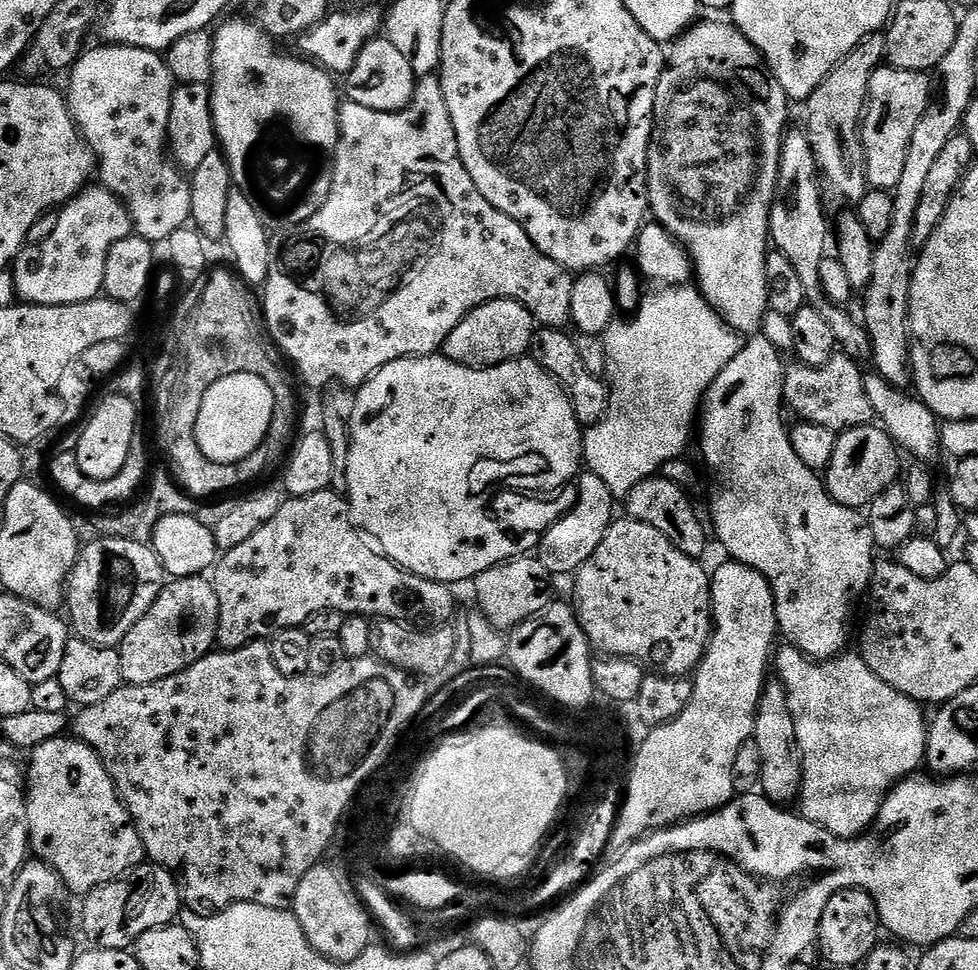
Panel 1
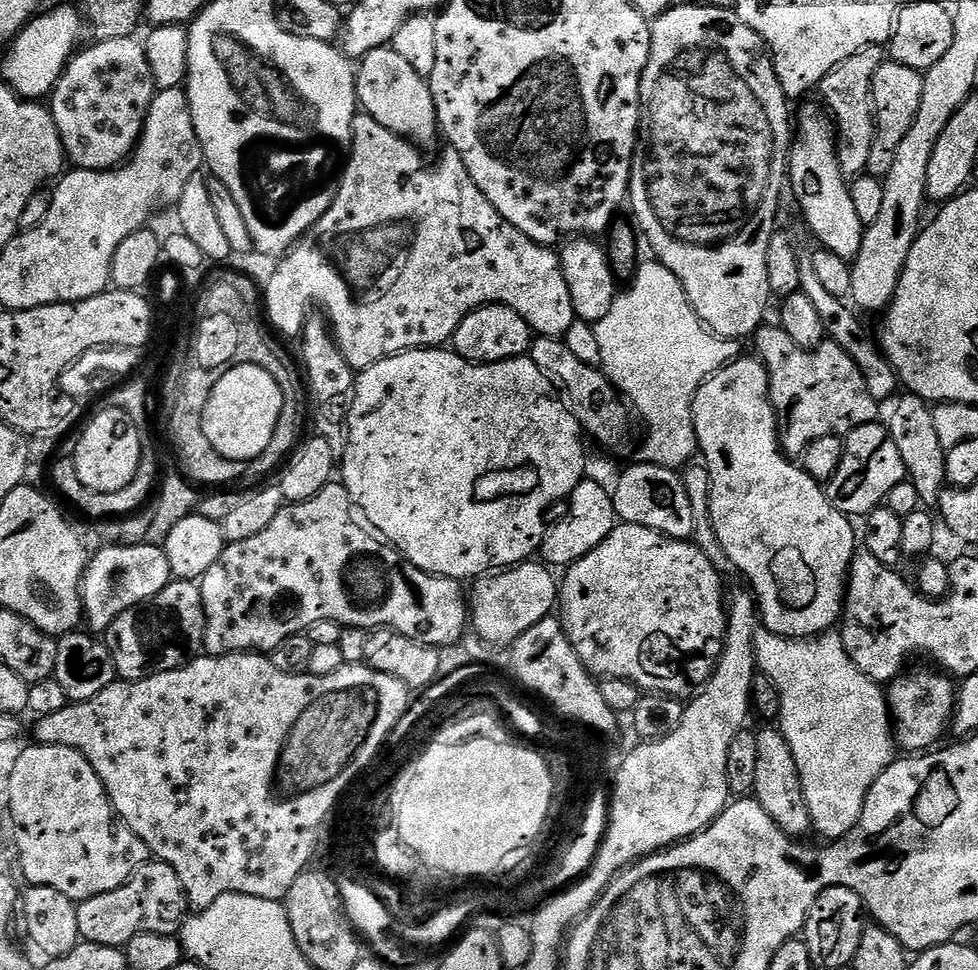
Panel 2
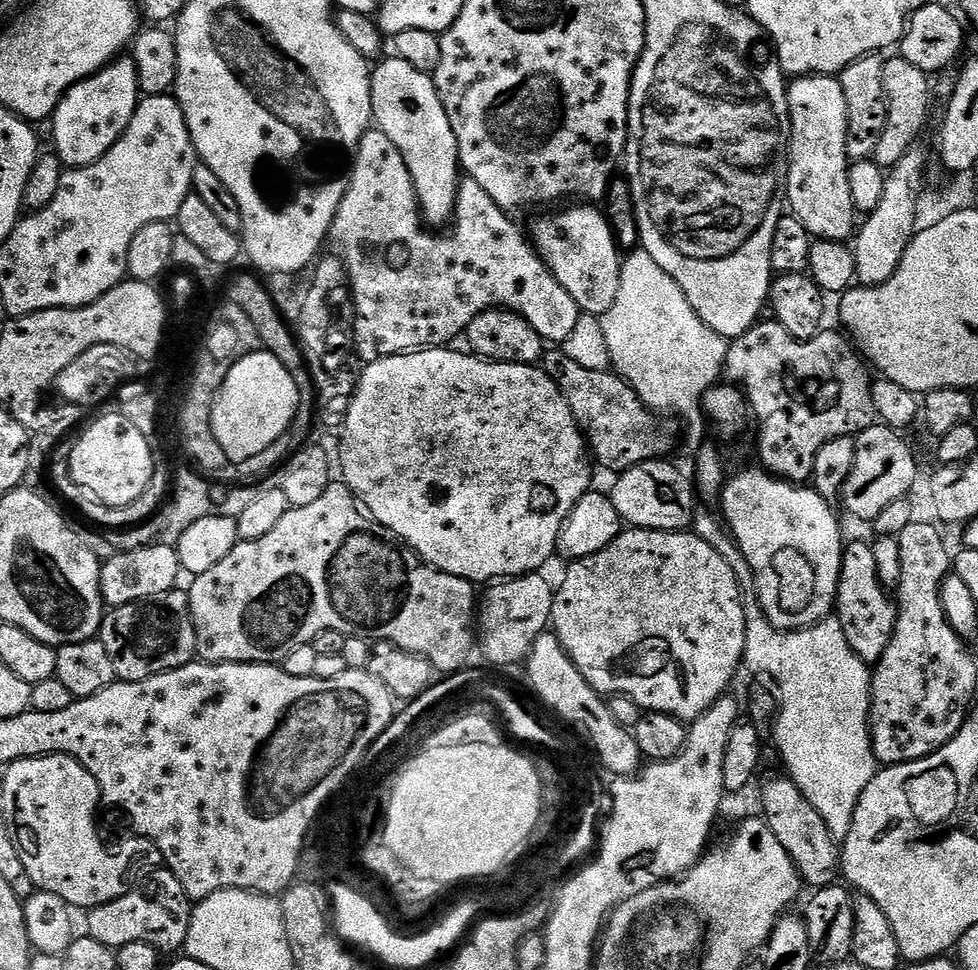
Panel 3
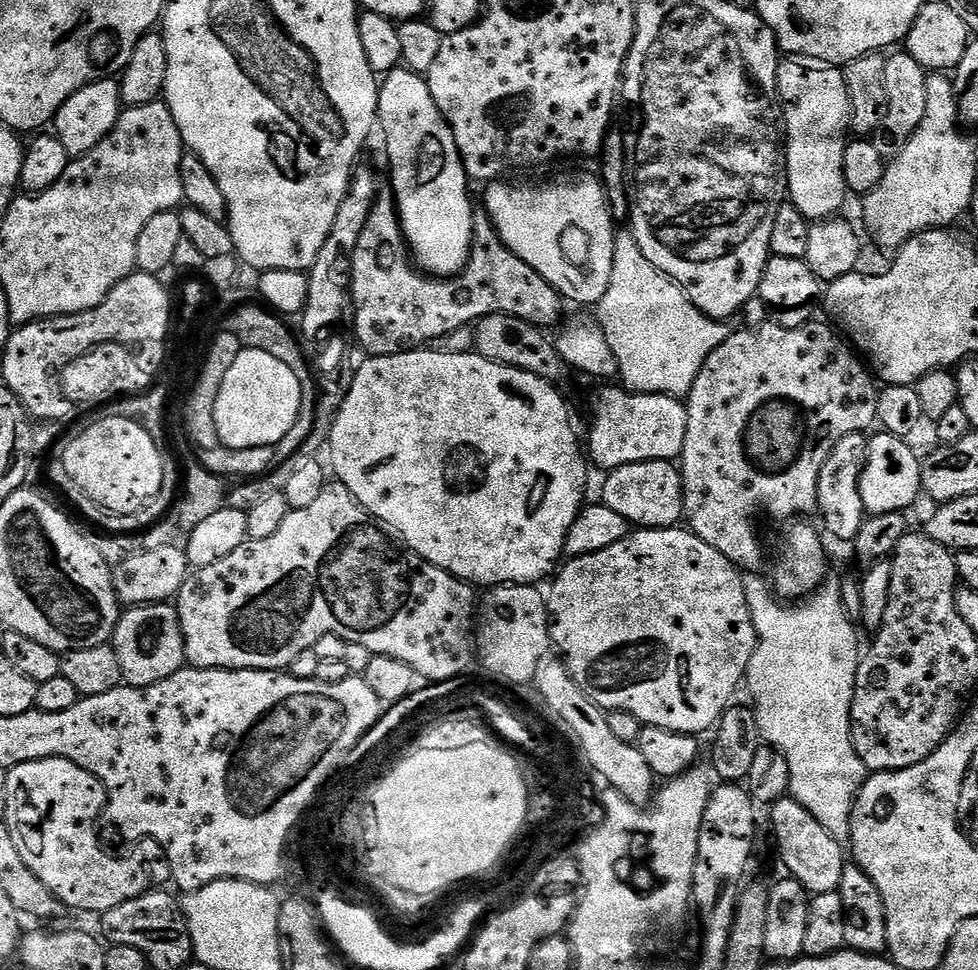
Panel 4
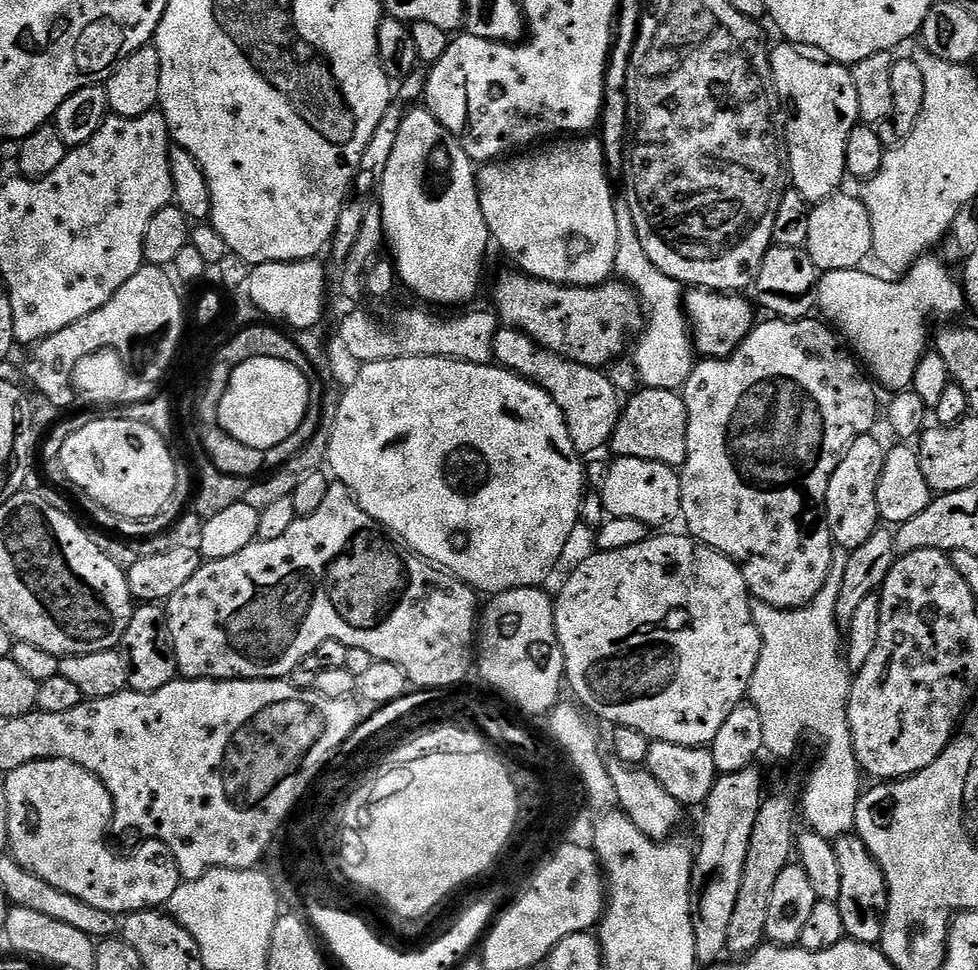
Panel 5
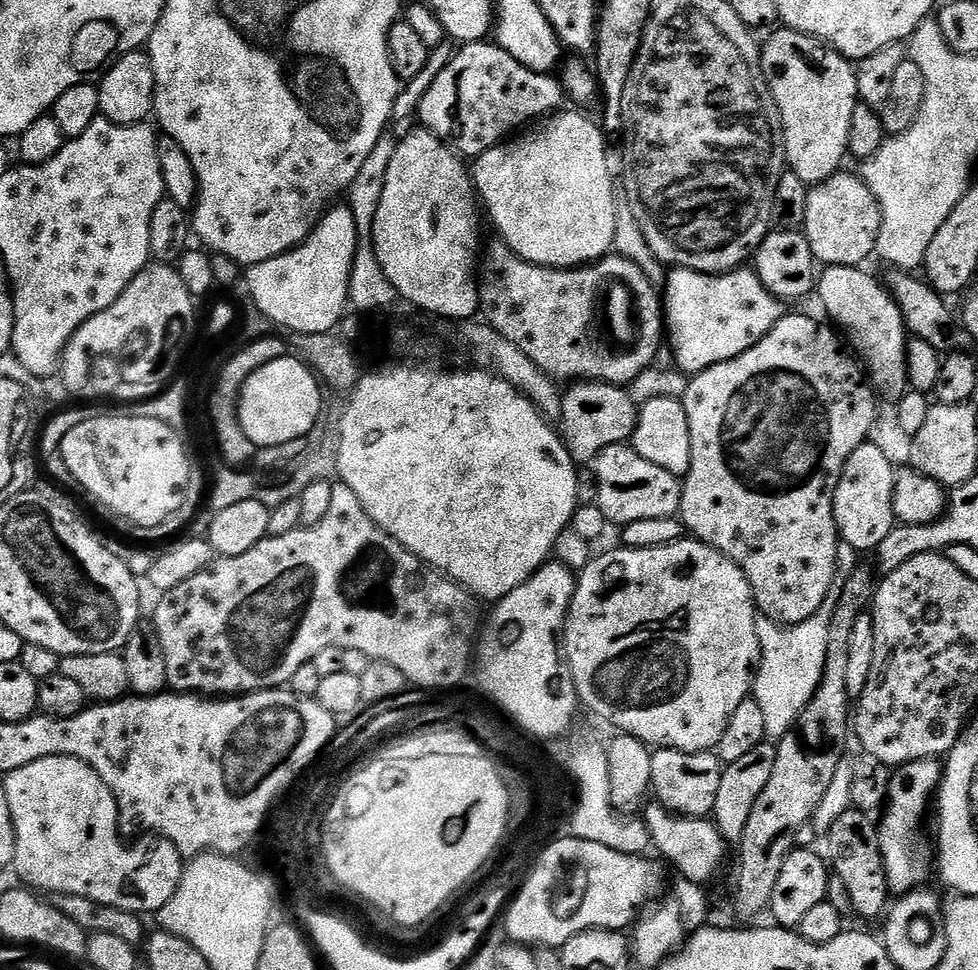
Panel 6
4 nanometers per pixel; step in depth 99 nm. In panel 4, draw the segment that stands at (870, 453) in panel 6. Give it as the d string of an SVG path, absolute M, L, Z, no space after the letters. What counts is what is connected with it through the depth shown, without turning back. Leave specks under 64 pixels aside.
M862 432L842 438L842 442L834 446L830 458L826 458L826 466L822 466L822 474L818 478L818 516L824 519L830 535L848 542L855 541L858 530L862 530L866 519L860 479L868 462L868 441L869 437Z

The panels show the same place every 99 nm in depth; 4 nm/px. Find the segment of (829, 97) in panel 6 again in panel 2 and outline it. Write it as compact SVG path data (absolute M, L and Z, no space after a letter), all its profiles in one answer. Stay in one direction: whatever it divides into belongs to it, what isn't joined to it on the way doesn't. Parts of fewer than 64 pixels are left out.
M819 103L808 104L800 112L800 124L798 120L798 127L794 132L794 143L792 145L792 150L790 153L790 192L796 195L796 200L800 203L800 212L804 215L804 220L808 223L808 228L810 231L816 235L816 240L821 249L826 252L833 252L838 254L838 258L847 260L849 262L855 260L858 250L862 250L862 238L864 237L865 224L862 222L862 218L858 218L858 213L854 210L854 202L850 199L850 190L848 189L849 181L842 174L840 169L840 163L838 162L838 154L836 149L838 147L838 141L836 139L836 129L834 127L834 121L831 116L828 115L827 111Z

